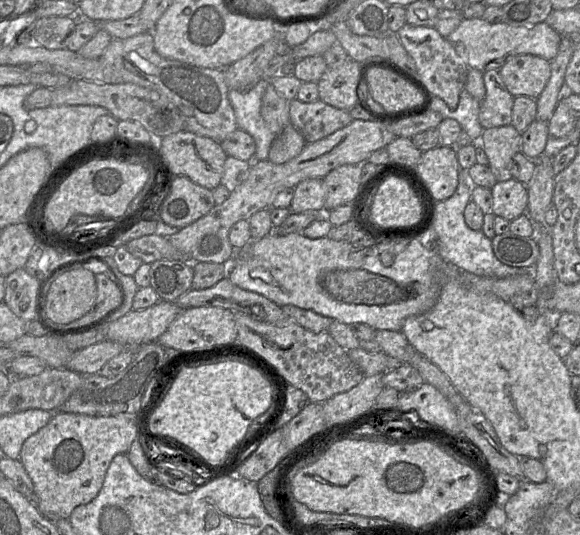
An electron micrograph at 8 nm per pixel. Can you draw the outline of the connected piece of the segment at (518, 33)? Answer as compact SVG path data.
M463 18L459 26L446 39L453 45L462 47L469 68L482 73L491 69L500 69L505 61L515 55L531 54L548 61L558 54L563 36L546 22L532 26L514 26L505 22L489 23L483 18Z

